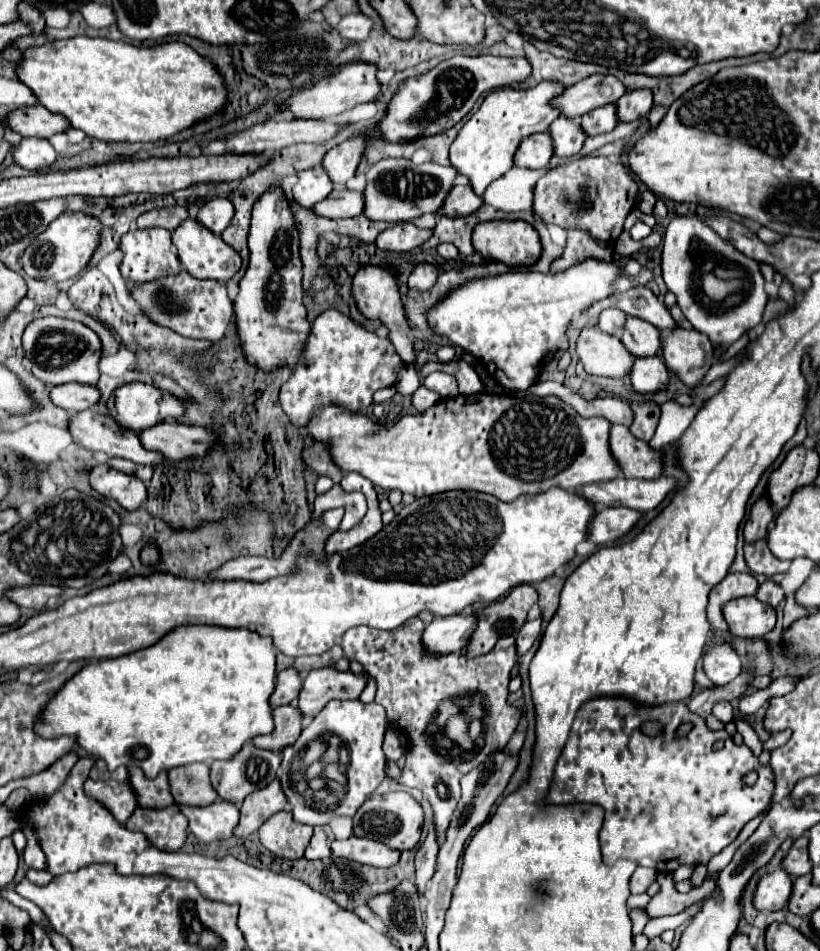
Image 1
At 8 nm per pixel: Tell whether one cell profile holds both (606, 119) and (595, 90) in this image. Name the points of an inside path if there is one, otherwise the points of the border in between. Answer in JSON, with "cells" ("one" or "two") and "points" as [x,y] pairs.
{"cells":"two","points":[[581,118],[584,116],[584,113],[589,113],[590,111],[592,111],[592,109],[597,109],[598,107],[603,107],[607,104],[616,104]]}

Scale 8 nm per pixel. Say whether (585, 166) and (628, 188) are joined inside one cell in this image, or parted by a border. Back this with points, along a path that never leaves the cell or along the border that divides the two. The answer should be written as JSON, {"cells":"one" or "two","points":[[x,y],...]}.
{"cells":"one","points":[[616,175]]}

